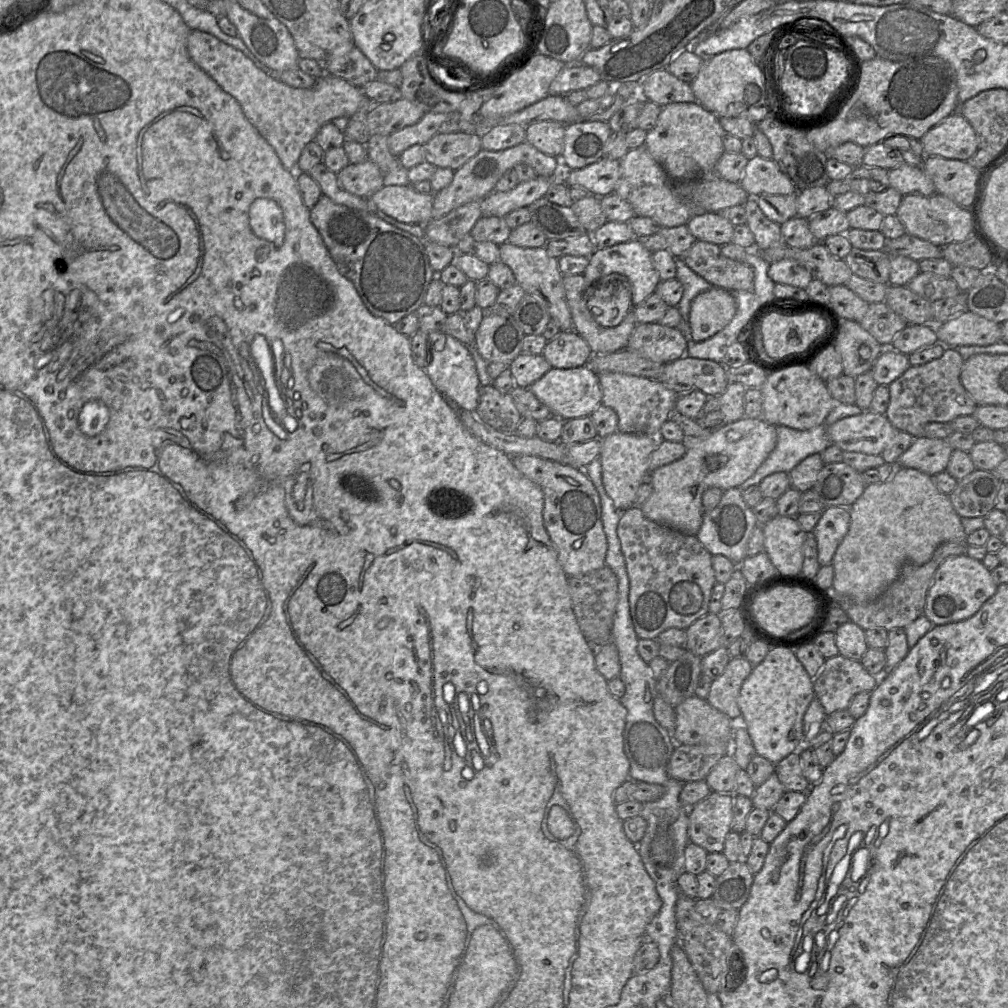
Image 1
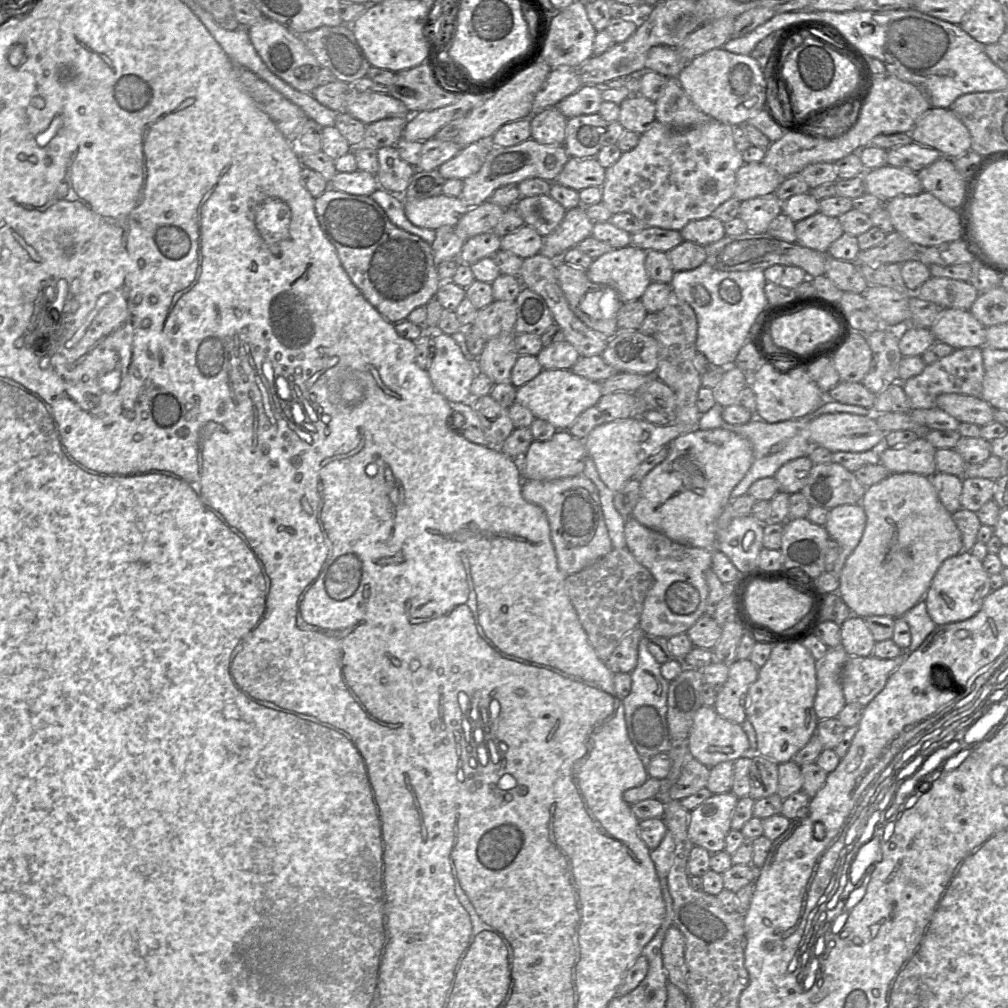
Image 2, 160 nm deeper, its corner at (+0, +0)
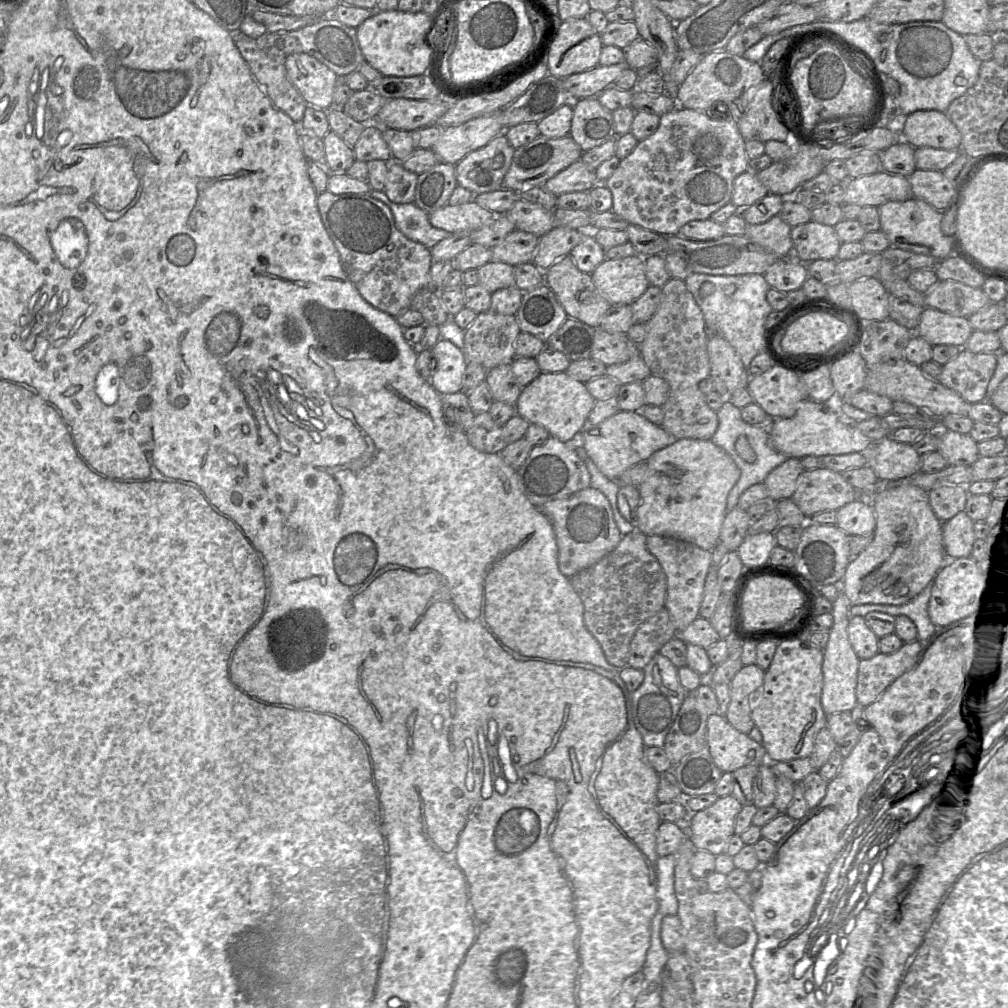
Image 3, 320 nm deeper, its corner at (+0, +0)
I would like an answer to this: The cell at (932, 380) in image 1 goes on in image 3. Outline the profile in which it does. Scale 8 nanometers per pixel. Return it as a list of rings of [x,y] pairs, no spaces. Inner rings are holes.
[[[961,348],[959,353],[942,366],[937,381],[955,391],[968,403],[974,404],[987,399],[987,389],[997,366],[997,353],[974,353]]]

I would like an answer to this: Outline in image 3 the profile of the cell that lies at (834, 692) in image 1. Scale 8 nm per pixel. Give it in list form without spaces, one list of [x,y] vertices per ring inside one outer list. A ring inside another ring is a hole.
[[[907,642],[892,653],[878,652],[859,662],[856,699],[857,705],[869,706],[875,702],[886,689],[915,664],[922,649],[922,642]]]

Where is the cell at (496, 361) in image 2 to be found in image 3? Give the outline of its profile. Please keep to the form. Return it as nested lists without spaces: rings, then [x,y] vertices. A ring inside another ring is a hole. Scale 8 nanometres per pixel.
[[[512,363],[502,364],[488,370],[485,382],[494,401],[515,405],[522,391],[522,387],[513,374]]]

